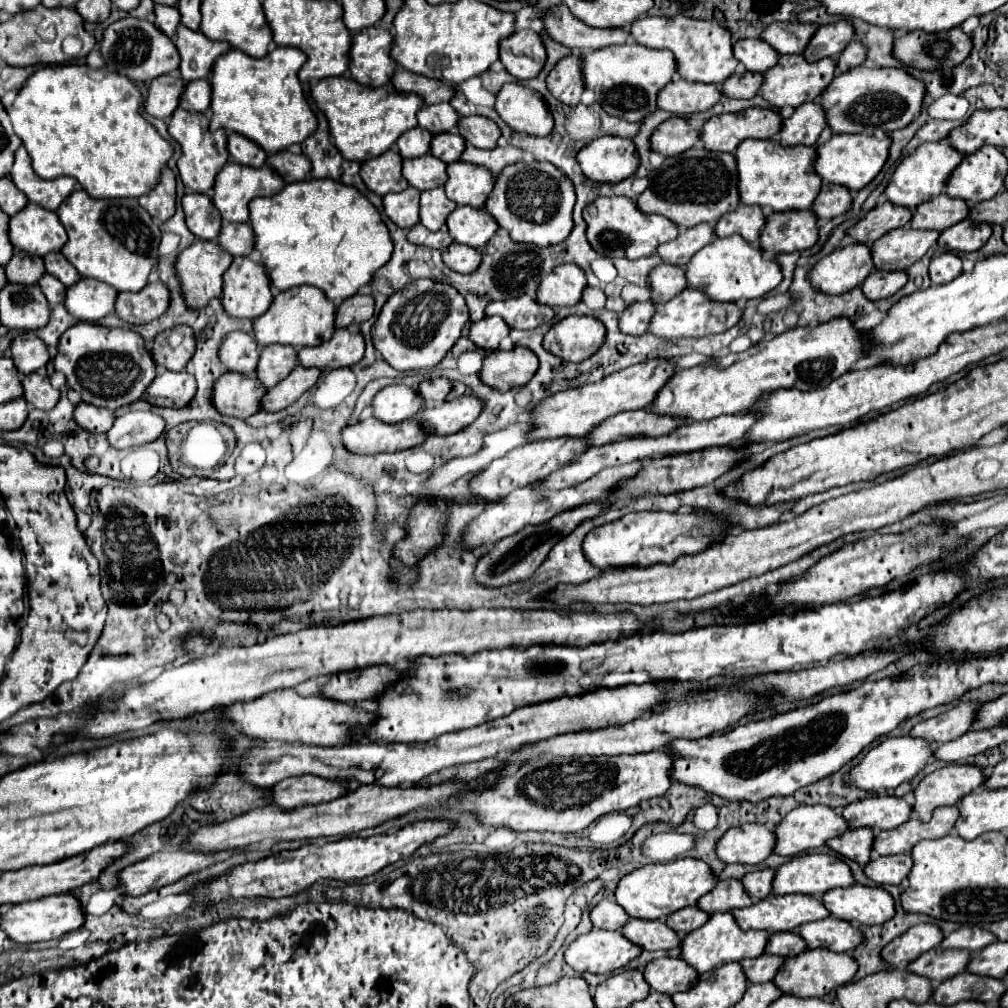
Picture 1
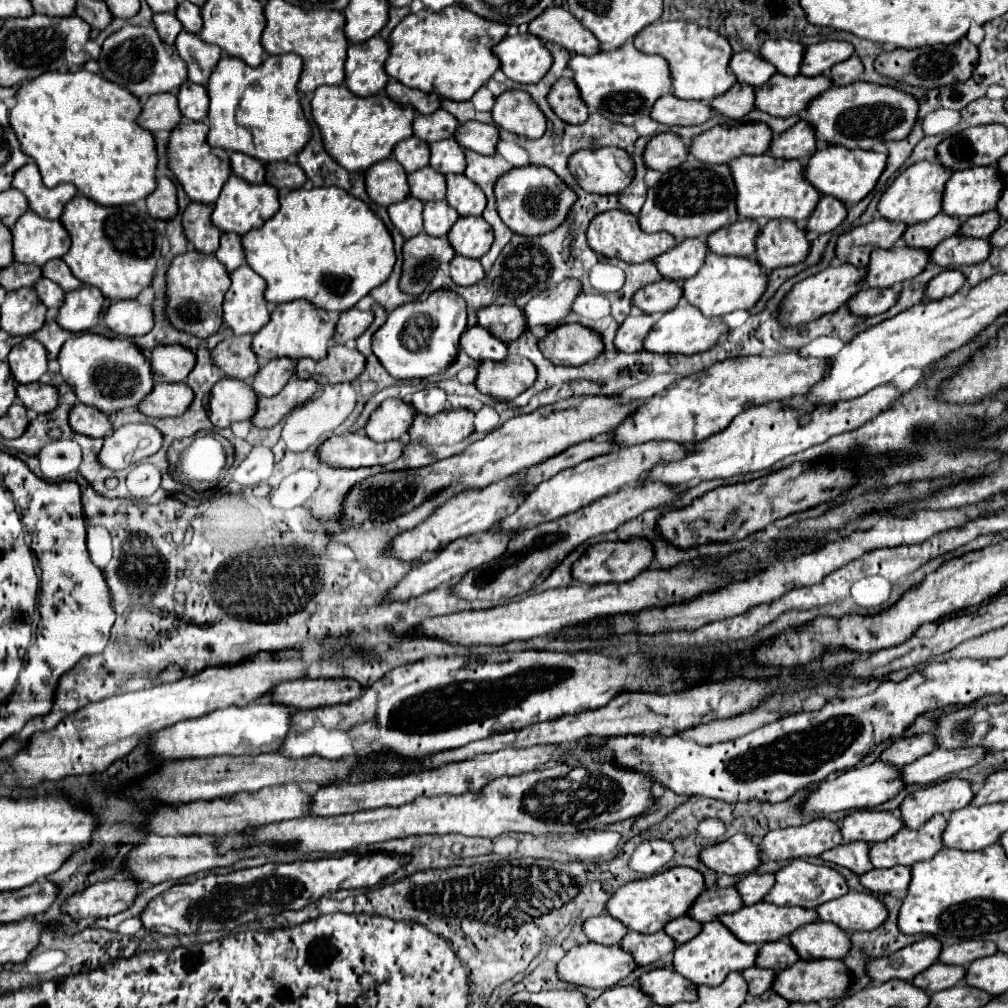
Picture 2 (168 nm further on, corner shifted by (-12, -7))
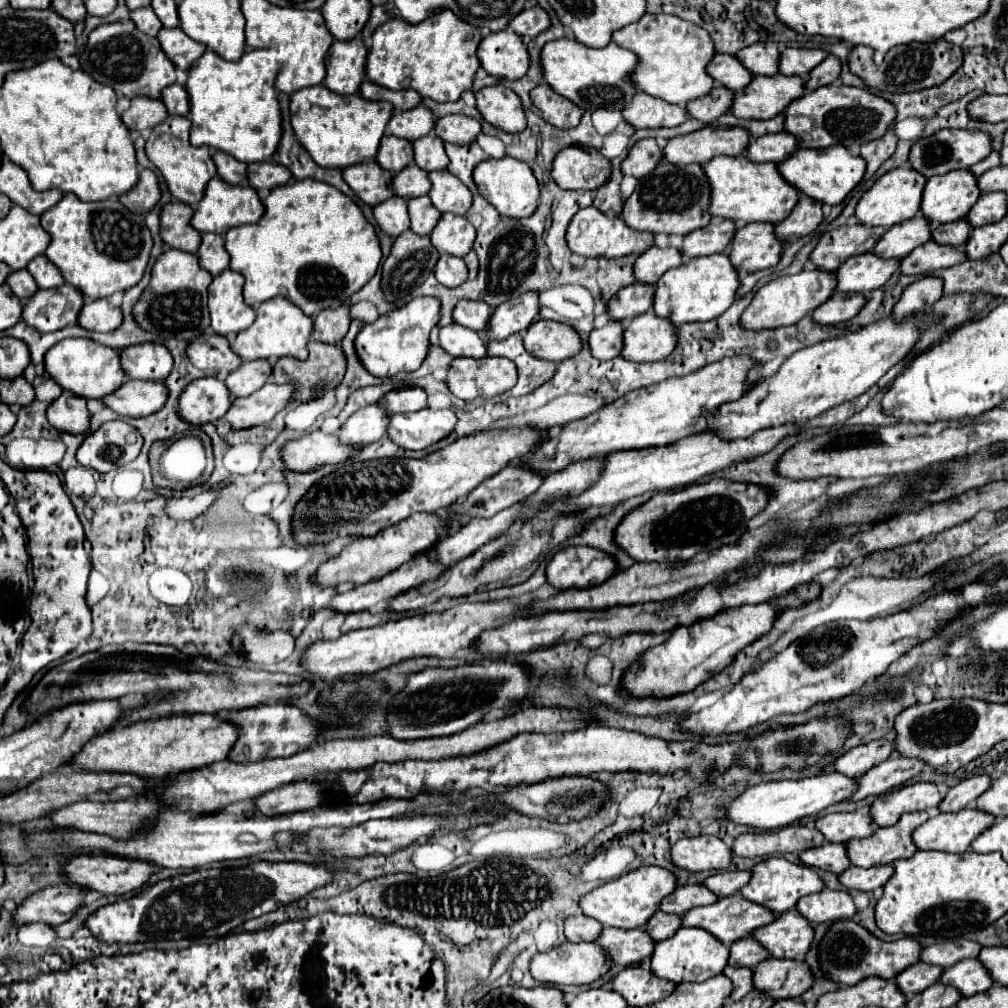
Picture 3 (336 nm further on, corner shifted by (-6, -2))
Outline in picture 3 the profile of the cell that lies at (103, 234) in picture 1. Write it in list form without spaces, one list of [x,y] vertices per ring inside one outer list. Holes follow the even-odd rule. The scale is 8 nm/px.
[[[66,193],[62,201],[58,201],[50,211],[46,211],[40,217],[40,223],[52,239],[44,255],[60,269],[64,281],[74,285],[84,295],[86,301],[102,299],[116,291],[126,291],[142,279],[152,249],[152,237],[144,223],[144,217],[126,211],[126,207],[122,207],[122,203],[116,197],[98,203],[84,203],[74,193]]]

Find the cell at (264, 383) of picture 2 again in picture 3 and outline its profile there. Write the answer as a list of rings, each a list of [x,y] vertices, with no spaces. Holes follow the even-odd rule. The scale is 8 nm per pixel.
[[[256,359],[256,361],[242,361],[242,365],[232,371],[224,385],[228,387],[230,395],[236,397],[246,397],[254,391],[258,391],[272,375],[272,365],[266,359]]]

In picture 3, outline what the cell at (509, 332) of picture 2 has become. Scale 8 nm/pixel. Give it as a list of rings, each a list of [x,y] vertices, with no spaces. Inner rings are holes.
[[[458,301],[452,311],[452,321],[472,331],[482,331],[492,315],[492,309],[482,301]]]

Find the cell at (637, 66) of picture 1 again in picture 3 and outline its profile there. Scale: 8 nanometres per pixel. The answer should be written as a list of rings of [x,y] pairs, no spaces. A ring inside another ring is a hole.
[[[570,37],[546,43],[540,53],[544,83],[548,83],[550,89],[554,89],[558,95],[566,97],[584,111],[624,109],[636,93],[634,85],[624,81],[626,75],[630,75],[630,71],[636,67],[636,63],[638,57],[632,51],[618,47],[616,43],[608,43],[602,49],[590,49]]]

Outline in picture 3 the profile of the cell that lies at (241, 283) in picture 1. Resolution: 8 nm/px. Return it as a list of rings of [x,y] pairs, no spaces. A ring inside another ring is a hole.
[[[226,269],[222,271],[222,275],[214,277],[210,287],[208,287],[208,311],[210,311],[210,327],[214,329],[214,333],[218,335],[226,335],[230,337],[232,333],[238,333],[238,331],[244,331],[246,327],[250,327],[250,323],[254,323],[254,309],[246,307],[244,299],[242,299],[242,275]]]

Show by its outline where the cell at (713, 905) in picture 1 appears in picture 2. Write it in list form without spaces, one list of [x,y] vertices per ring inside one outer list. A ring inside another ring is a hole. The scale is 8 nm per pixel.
[[[710,888],[698,896],[698,900],[688,910],[688,916],[704,924],[718,920],[722,914],[736,912],[740,906],[744,906],[744,902],[740,900],[736,888]]]

